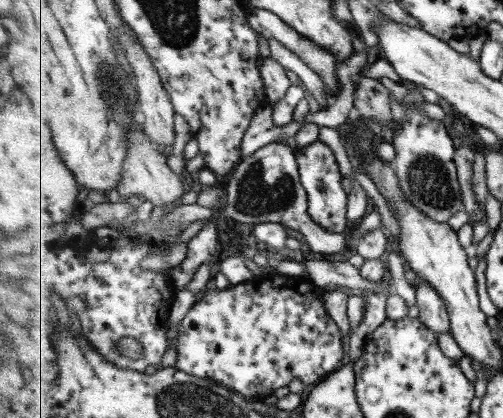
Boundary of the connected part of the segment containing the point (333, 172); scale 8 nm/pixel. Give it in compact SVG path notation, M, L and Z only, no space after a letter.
M316 140L306 147L296 148L295 154L299 163L302 183L309 195L308 213L310 217L328 232L346 233L346 225L350 223L351 219L351 214L348 211L349 194L346 194L342 187L343 175L340 174L340 167L334 157L334 151L326 143Z

